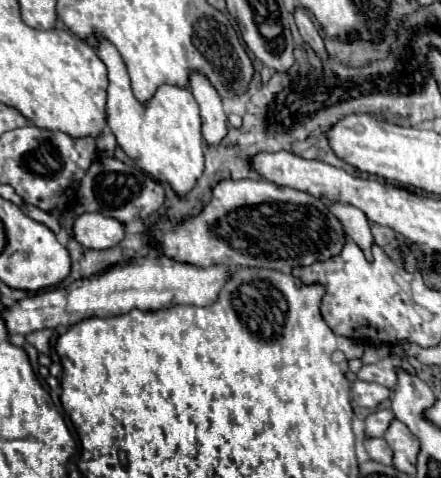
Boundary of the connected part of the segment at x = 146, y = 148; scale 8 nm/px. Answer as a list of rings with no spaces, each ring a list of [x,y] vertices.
[[[100,39],[96,55],[108,67],[108,127],[114,133],[122,151],[154,181],[168,183],[178,197],[186,197],[198,177],[204,171],[202,155],[202,133],[200,133],[200,115],[198,103],[194,101],[190,89],[180,89],[172,85],[162,85],[148,105],[142,105],[130,89],[130,77],[126,65],[112,43]]]

